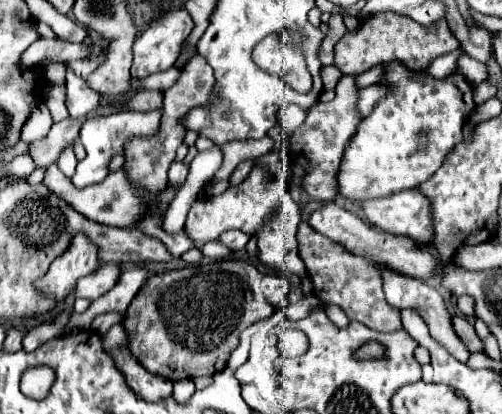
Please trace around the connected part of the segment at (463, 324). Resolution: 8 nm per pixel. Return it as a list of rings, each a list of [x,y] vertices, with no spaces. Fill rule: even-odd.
[[[454,315],[452,321],[454,321],[454,333],[458,333],[458,337],[466,343],[468,351],[470,353],[472,351],[482,351],[482,341],[478,339],[472,323],[468,319],[464,319],[464,317],[458,317],[458,315]]]

